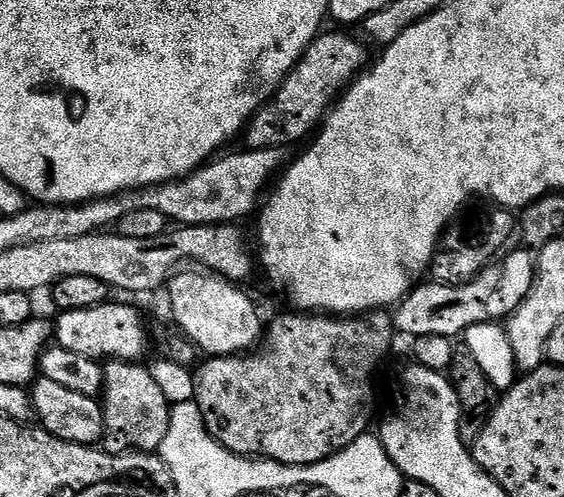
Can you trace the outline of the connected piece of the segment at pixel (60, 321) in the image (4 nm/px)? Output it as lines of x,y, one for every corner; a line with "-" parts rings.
113,304
87,307
83,311
58,312
57,325
55,321
56,344
67,351
75,351
75,355
140,362
141,356
149,349
149,333
145,330
145,321
139,310
129,305

